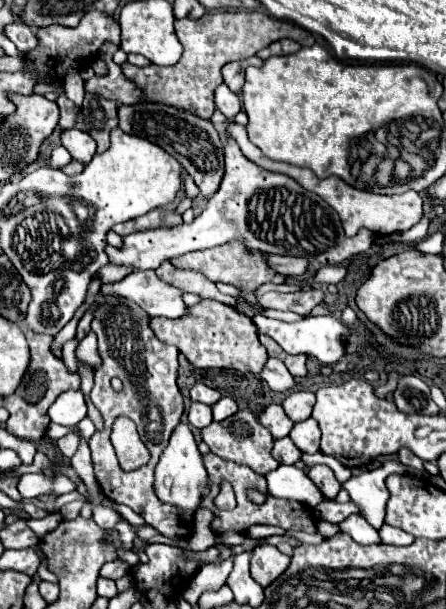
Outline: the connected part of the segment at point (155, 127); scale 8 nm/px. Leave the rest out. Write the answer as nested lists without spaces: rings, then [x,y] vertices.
[[[158,103],[118,105],[118,117],[120,117],[122,131],[126,131],[128,135],[144,137],[156,143],[158,147],[162,147],[164,151],[168,151],[178,163],[182,163],[182,167],[194,179],[194,183],[198,185],[204,197],[214,195],[224,175],[224,145],[212,121],[202,119],[194,113],[174,109],[168,105],[158,105]]]

